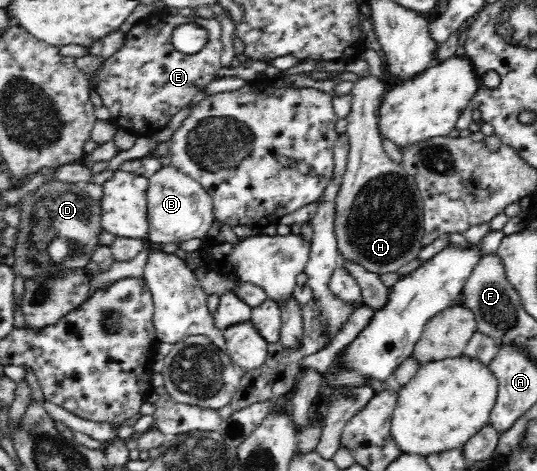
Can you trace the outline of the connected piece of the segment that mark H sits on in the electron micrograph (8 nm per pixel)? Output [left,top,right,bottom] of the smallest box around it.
[334,75,424,275]

